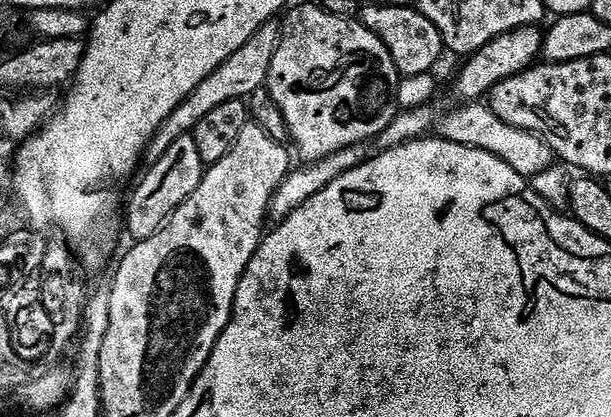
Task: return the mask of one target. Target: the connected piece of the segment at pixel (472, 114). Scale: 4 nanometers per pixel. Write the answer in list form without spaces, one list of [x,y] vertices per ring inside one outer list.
[[[465,103],[457,107],[459,108],[449,112],[444,118],[442,116],[438,122],[437,133],[443,140],[461,143],[462,146],[471,146],[474,149],[497,155],[518,174],[528,179],[554,164],[555,156],[552,148],[541,137],[505,123],[486,104]]]

